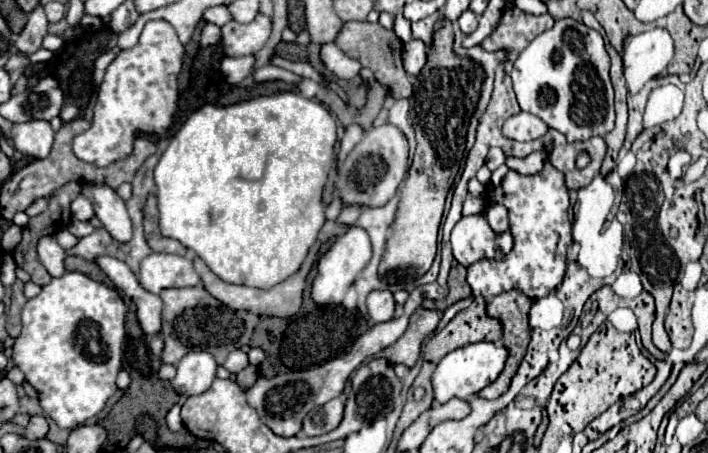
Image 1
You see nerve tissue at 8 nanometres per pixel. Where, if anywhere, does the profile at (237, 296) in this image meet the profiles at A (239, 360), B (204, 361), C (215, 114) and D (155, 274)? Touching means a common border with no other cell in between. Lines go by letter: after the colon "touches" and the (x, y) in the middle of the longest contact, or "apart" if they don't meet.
A: apart
B: apart
C: touches (255, 286)
D: touches (198, 275)

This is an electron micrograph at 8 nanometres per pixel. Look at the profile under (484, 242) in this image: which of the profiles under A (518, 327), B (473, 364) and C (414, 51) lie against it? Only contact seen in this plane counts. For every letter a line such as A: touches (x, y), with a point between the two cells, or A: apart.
A: apart
B: apart
C: apart

